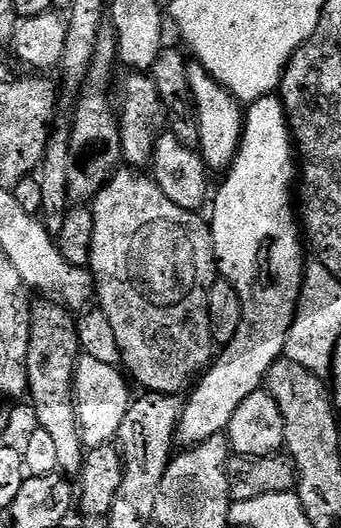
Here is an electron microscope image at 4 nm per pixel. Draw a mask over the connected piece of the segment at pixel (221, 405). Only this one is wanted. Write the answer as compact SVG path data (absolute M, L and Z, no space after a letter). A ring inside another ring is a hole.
M280 96L261 97L248 106L243 117L241 145L237 148L237 158L233 160L224 177L225 182L222 183L221 190L218 193L216 190L211 201L213 246L220 276L229 281L239 295L243 319L239 323L239 331L235 331L235 339L231 339L228 345L216 354L215 360L196 382L197 390L195 385L188 394L190 397L187 397L187 404L177 427L176 444L181 447L203 444L212 436L224 434L228 430L231 419L235 419L235 411L239 411L239 406L250 400L253 394L264 386L267 371L275 362L281 360L287 335L293 326L293 317L297 313L301 284L305 282L307 256L305 257L306 246L303 244L303 233L299 228L299 217L295 212L295 201L294 198L293 201L289 198L295 193L295 142Z

